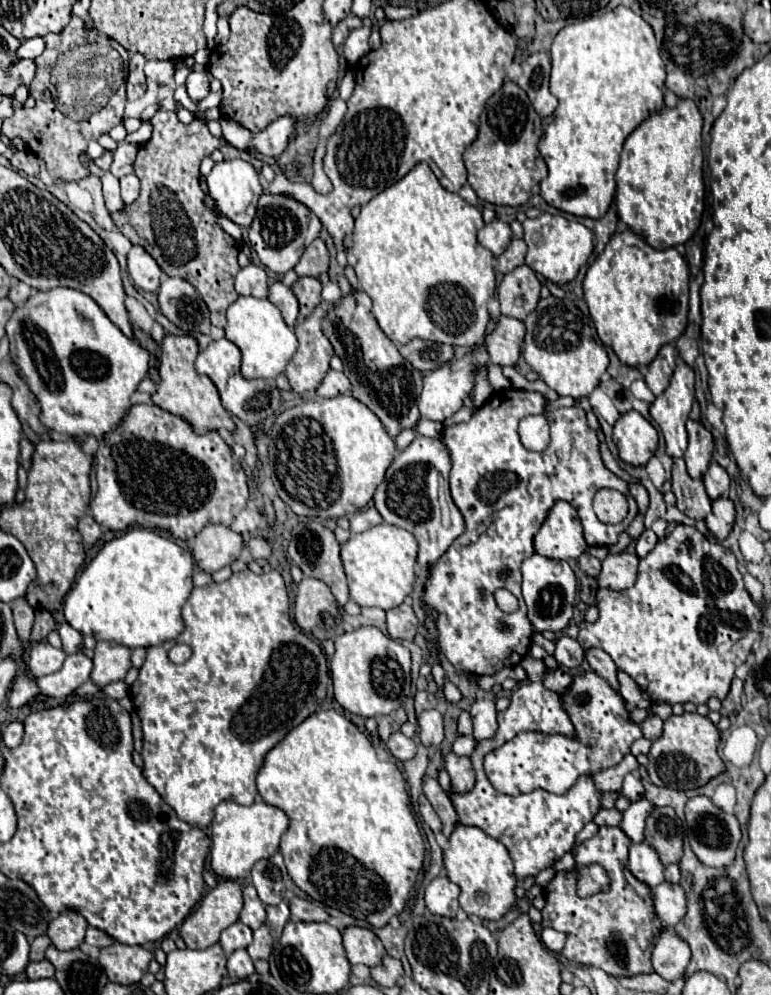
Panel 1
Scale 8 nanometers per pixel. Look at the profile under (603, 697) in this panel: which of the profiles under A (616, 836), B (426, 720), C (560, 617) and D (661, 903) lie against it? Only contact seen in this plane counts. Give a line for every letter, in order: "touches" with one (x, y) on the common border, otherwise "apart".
A: apart
B: apart
C: apart
D: apart

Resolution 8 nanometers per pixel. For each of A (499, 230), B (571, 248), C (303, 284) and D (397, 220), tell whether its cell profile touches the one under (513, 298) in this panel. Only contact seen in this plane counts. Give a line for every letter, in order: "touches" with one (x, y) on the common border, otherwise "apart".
A: apart
B: touches (533, 270)
C: apart
D: touches (496, 288)

